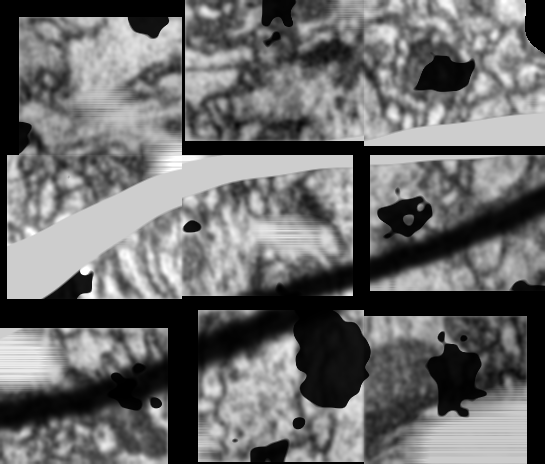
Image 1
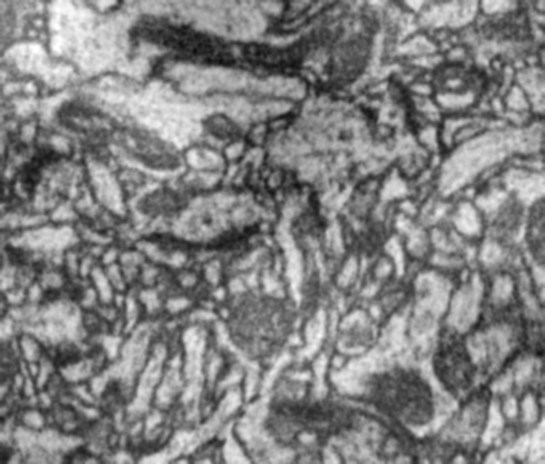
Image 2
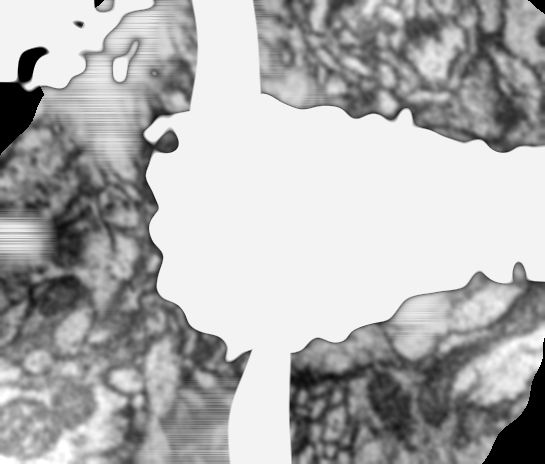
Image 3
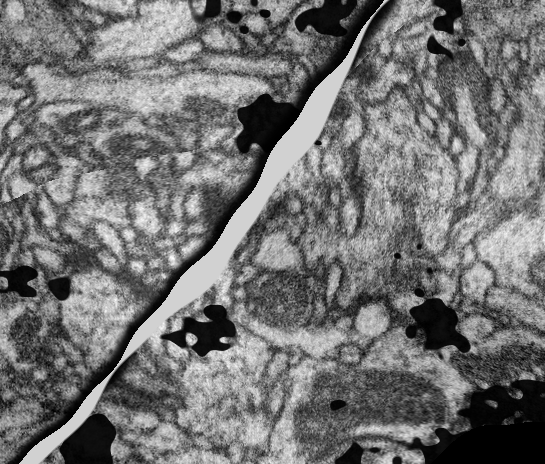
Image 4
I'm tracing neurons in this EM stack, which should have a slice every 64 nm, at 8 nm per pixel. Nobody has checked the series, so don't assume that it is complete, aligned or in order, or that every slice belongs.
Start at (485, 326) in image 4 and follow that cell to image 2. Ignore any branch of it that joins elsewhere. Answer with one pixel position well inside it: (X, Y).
(466, 306)

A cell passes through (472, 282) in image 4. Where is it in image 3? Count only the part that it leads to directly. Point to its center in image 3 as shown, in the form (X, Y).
(128, 380)

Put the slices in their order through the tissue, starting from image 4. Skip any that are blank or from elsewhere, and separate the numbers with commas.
4, 1, 2, 3

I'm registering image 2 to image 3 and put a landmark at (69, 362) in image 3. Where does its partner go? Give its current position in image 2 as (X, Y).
(482, 264)

